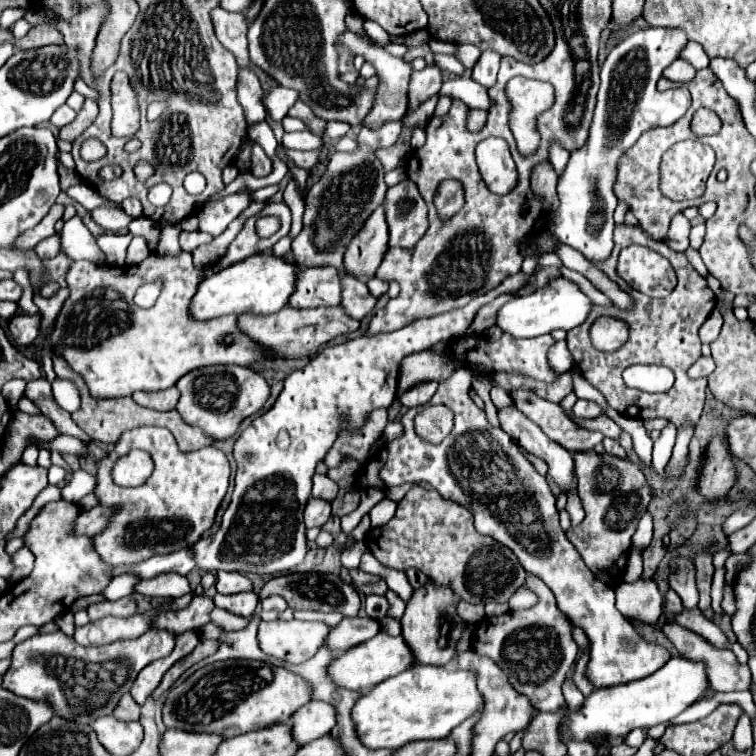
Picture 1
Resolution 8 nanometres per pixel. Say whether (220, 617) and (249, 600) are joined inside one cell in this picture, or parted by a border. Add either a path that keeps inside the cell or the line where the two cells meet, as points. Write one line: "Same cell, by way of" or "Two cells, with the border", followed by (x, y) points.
Two cells, with the border (215, 607), (222, 608), (222, 610), (227, 610), (232, 614), (237, 614), (242, 618), (251, 617)

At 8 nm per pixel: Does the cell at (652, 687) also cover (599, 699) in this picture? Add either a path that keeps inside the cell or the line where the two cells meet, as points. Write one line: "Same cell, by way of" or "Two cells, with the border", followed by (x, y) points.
Same cell, by way of (626, 701)

